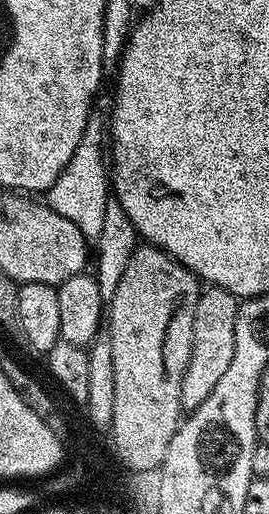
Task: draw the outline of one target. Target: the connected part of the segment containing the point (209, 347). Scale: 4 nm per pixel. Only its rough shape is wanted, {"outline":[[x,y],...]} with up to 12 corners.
{"outline":[[206,286],[197,297],[191,361],[179,389],[193,411],[235,353],[238,298]]}

